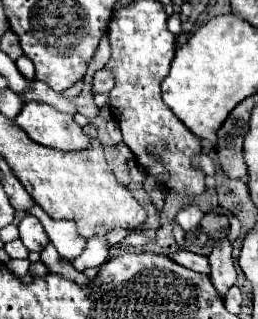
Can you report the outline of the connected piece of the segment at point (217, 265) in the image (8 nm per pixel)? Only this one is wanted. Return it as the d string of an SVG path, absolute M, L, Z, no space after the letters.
M227 237L215 243L209 255L209 263L211 263L211 283L223 297L227 289L235 285L235 265L231 259L231 243Z

